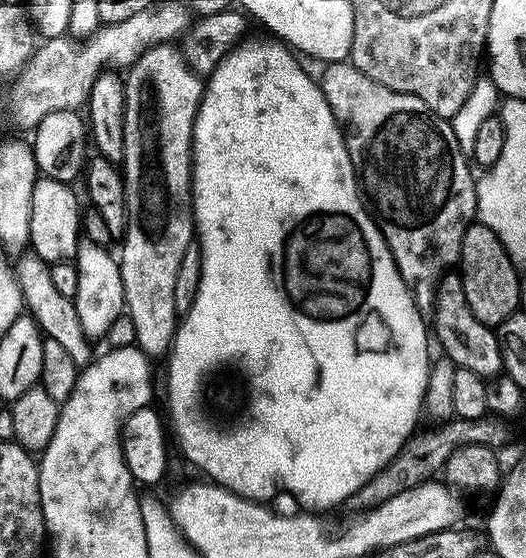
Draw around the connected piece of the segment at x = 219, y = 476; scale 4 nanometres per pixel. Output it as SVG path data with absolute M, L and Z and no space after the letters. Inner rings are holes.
M272 37L267 38L245 38L236 43L232 50L225 55L224 60L213 69L211 75L207 76L206 86L200 96L200 107L196 110L196 124L192 127L192 213L194 216L194 231L200 244L202 273L200 274L200 284L194 305L190 309L190 313L183 316L182 322L176 329L176 338L170 352L170 360L172 359L172 361L168 365L168 395L172 401L172 421L176 425L176 435L180 438L180 447L184 450L185 457L190 462L197 463L202 470L208 471L209 476L207 475L207 478L213 484L223 487L224 490L230 491L234 495L241 495L243 499L253 501L268 501L264 499L274 498L276 490L281 487L282 490L289 491L304 506L301 508L305 512L317 513L316 511L328 511L332 506L338 506L339 499L348 499L351 495L353 498L412 438L417 430L416 418L418 420L421 418L424 406L424 390L426 389L430 366L430 358L428 359L430 333L426 328L425 316L424 319L420 316L423 314L421 308L416 305L416 297L409 280L404 279L398 273L394 257L390 253L382 233L376 228L376 222L372 220L372 216L361 196L360 188L356 182L356 170L352 167L348 150L344 144L343 130L336 123L332 106L328 104L326 97L320 92L319 82L315 78L311 79L300 68L299 61L301 62L301 60L283 42Z

